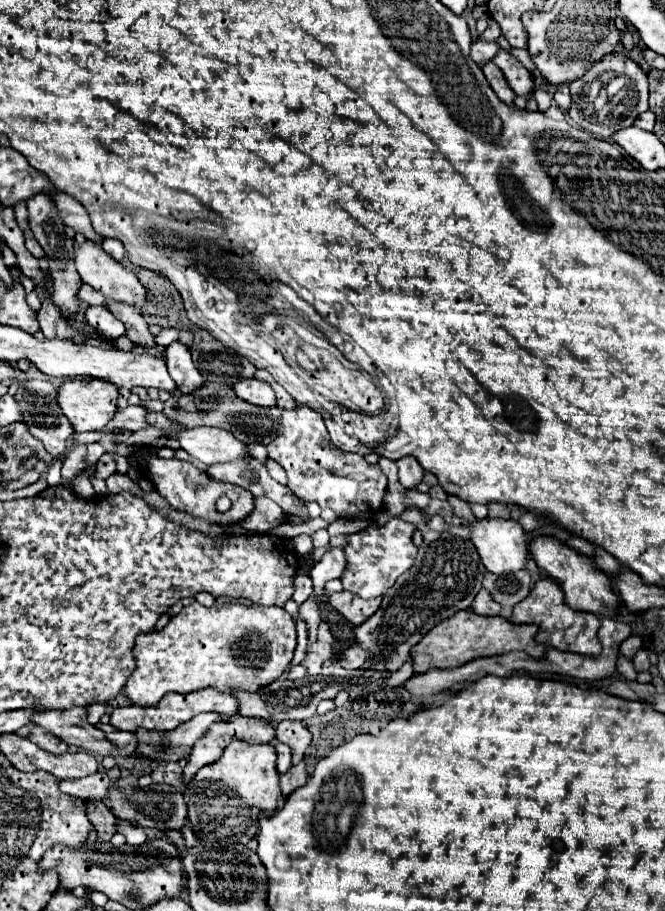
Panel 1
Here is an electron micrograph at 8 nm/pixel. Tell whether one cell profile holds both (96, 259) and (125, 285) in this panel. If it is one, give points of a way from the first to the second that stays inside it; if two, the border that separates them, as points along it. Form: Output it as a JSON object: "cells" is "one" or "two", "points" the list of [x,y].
{"cells":"one","points":[[111,272]]}

